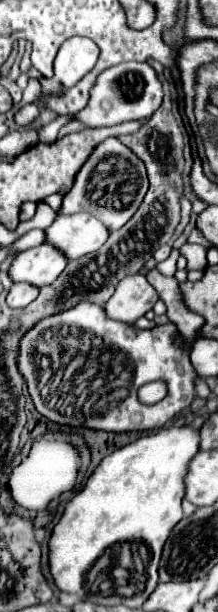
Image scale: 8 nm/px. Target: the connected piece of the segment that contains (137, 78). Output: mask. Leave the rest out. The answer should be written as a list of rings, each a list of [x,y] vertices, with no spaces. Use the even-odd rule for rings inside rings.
[[[124,62],[104,70],[90,92],[90,102],[76,116],[88,128],[114,126],[126,120],[148,120],[162,104],[164,92],[156,70],[146,62]]]

